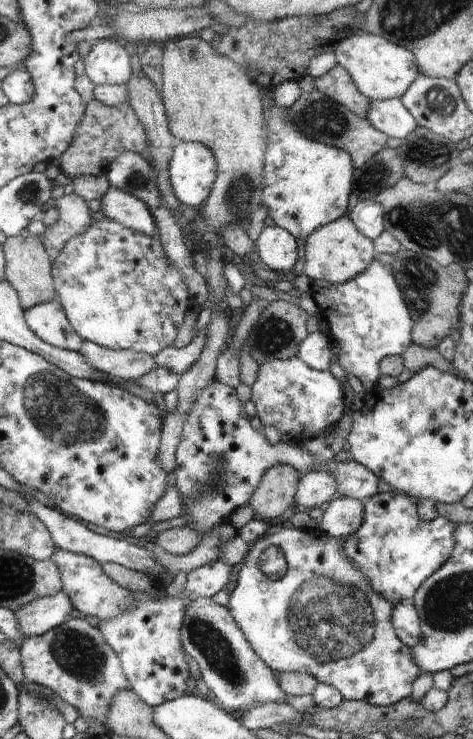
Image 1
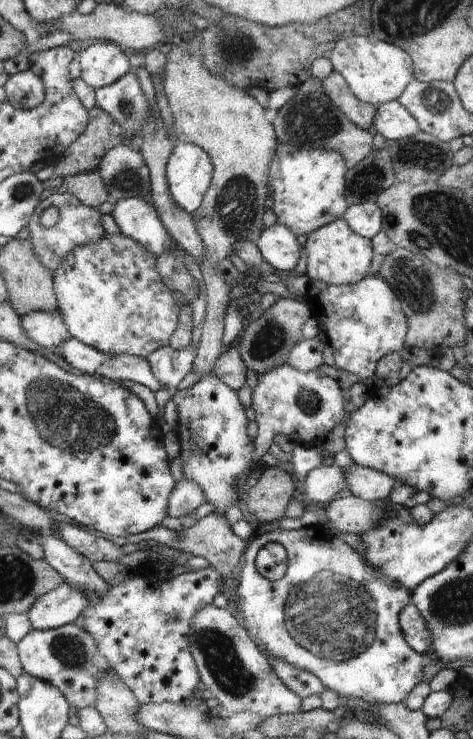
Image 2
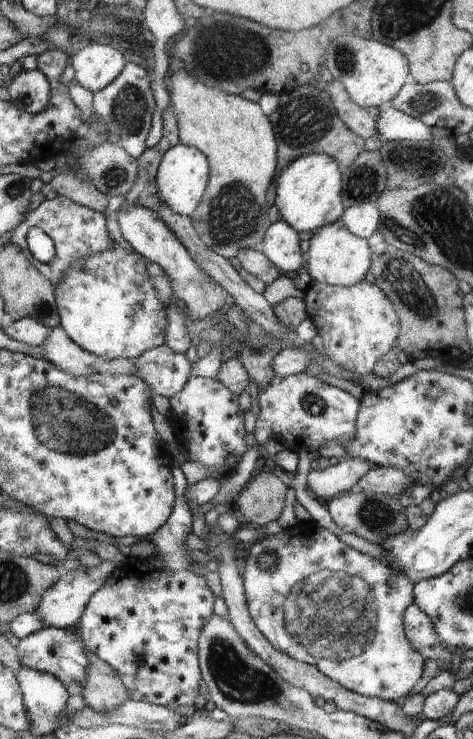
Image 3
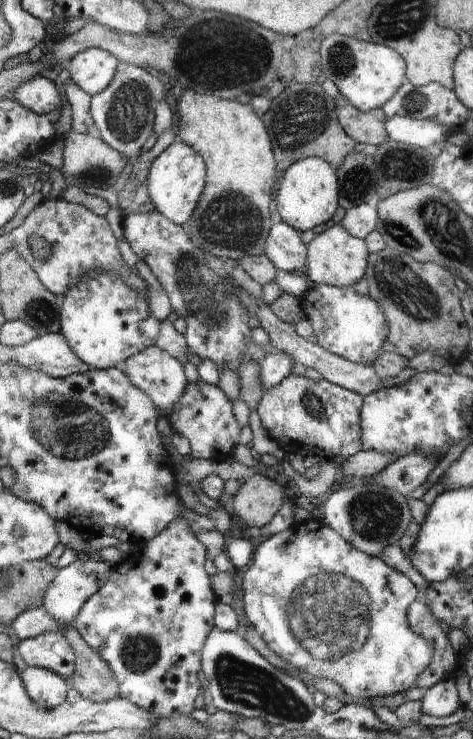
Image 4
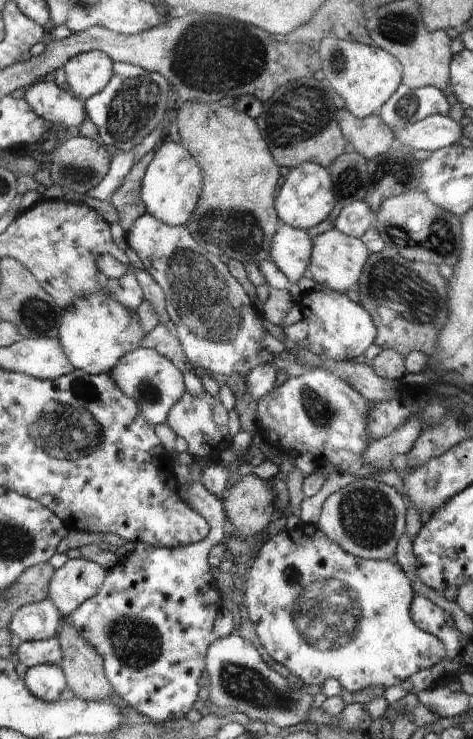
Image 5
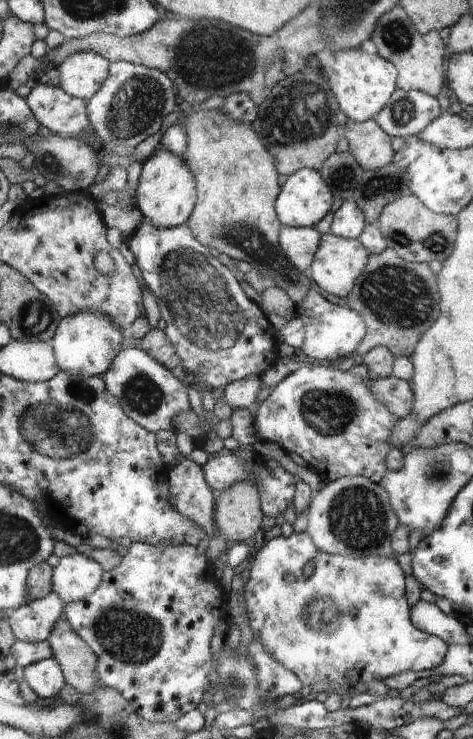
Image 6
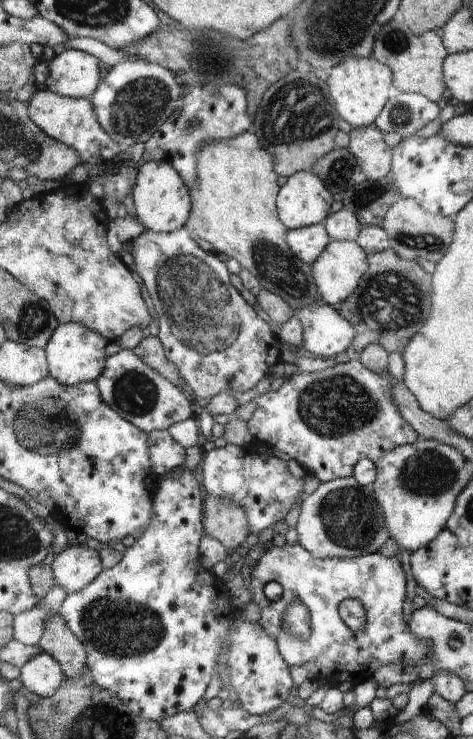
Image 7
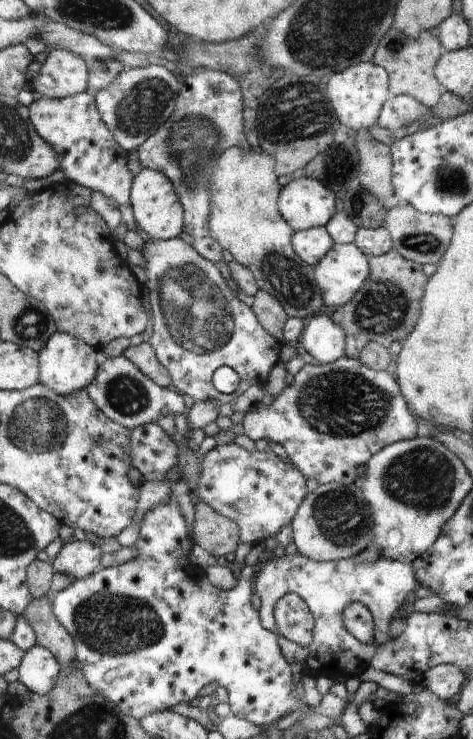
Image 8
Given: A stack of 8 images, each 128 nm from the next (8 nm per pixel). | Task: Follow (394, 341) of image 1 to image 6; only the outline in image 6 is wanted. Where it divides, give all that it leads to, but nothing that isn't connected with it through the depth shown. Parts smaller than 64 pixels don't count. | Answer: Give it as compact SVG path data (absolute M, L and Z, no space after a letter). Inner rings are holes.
M316 286L309 290L308 296L300 304L298 317L304 323L305 330L299 353L301 356L309 356L326 364L354 356L362 339L368 334L368 325L364 317L361 317L354 309L329 302Z

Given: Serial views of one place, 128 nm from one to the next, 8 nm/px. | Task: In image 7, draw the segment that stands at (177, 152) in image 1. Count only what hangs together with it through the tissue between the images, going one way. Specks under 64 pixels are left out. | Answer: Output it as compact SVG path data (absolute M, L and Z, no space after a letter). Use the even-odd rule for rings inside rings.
M144 161L137 168L136 184L133 187L135 216L146 229L169 233L186 226L191 211L189 188L169 162Z

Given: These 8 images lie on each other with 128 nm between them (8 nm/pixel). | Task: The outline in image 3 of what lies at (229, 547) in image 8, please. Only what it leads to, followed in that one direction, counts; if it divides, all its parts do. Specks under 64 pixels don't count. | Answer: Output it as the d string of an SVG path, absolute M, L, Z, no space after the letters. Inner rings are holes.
M265 469L252 478L237 496L234 506L244 514L246 526L259 528L278 520L286 500L286 486L272 471Z

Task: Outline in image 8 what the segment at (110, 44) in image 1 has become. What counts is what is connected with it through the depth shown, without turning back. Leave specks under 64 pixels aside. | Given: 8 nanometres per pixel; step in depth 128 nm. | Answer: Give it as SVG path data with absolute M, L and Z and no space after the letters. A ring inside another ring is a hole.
M52 48L39 75L32 80L38 96L63 99L91 90L89 63L85 57L68 49Z

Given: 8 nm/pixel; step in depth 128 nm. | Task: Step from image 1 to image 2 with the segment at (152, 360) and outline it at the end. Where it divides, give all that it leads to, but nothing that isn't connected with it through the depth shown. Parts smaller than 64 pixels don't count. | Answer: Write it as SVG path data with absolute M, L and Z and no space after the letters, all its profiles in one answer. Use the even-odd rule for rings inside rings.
M76 337L62 343L60 347L66 360L65 365L75 372L99 374L104 379L113 379L117 382L138 382L154 392L163 387L145 358L131 354L115 355L102 352Z

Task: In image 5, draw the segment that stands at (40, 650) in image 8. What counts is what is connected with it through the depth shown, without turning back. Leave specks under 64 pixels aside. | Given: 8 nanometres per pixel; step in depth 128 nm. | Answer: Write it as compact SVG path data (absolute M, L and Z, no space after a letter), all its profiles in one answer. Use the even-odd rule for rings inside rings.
M43 664L28 670L25 678L33 693L42 700L60 701L69 686L65 669L59 664Z

